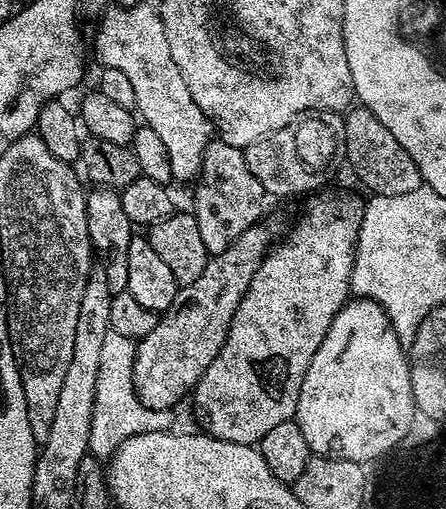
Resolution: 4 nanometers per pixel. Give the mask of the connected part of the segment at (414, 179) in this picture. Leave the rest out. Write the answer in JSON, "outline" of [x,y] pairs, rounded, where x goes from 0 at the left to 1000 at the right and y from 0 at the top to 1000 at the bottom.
{"outline":[[[791,210],[771,224],[769,308],[771,301],[794,344],[830,371],[830,381],[904,383],[910,375],[930,375],[948,360],[930,312],[886,281],[886,265],[877,265],[823,212]]]}

